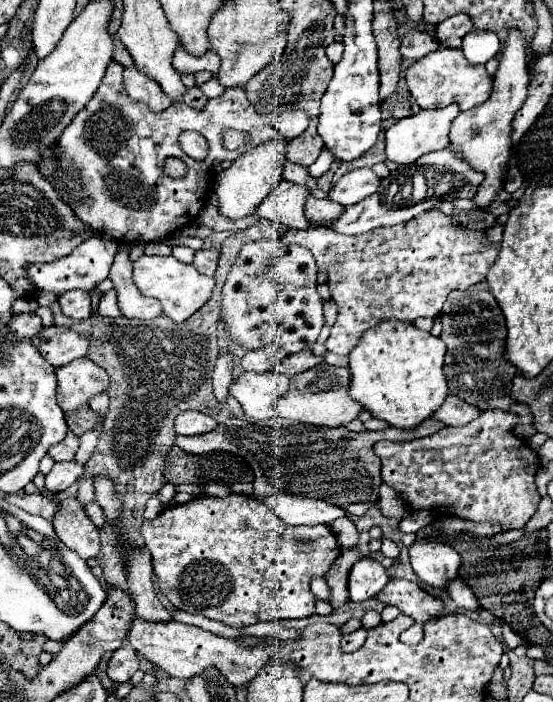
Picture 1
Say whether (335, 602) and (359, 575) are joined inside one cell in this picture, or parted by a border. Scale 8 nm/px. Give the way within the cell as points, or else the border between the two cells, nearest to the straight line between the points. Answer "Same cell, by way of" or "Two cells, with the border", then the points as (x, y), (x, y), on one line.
Two cells, with the border (348, 600), (347, 581), (349, 571), (351, 570), (351, 567), (360, 558), (362, 558), (363, 555)

